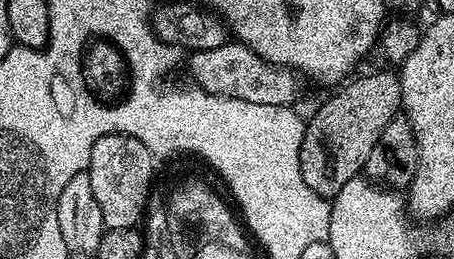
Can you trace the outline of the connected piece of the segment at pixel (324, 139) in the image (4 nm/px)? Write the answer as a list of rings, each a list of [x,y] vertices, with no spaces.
[[[374,72],[371,76],[362,76],[355,84],[346,82],[337,89],[338,96],[330,96],[314,112],[311,120],[304,124],[304,138],[300,142],[300,174],[304,182],[308,182],[308,190],[318,196],[332,198],[354,176],[365,169],[368,154],[372,154],[372,146],[380,142],[380,134],[384,134],[384,126],[399,115],[402,107],[402,91],[397,75],[391,72]]]

